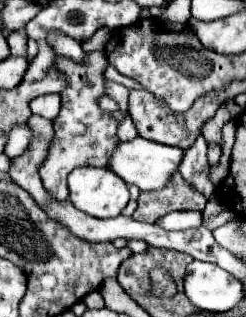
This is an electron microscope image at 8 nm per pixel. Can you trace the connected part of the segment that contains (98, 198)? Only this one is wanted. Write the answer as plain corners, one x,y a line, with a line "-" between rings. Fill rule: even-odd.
78,167
68,175
70,203
92,217
110,219
126,207
128,185
108,167

